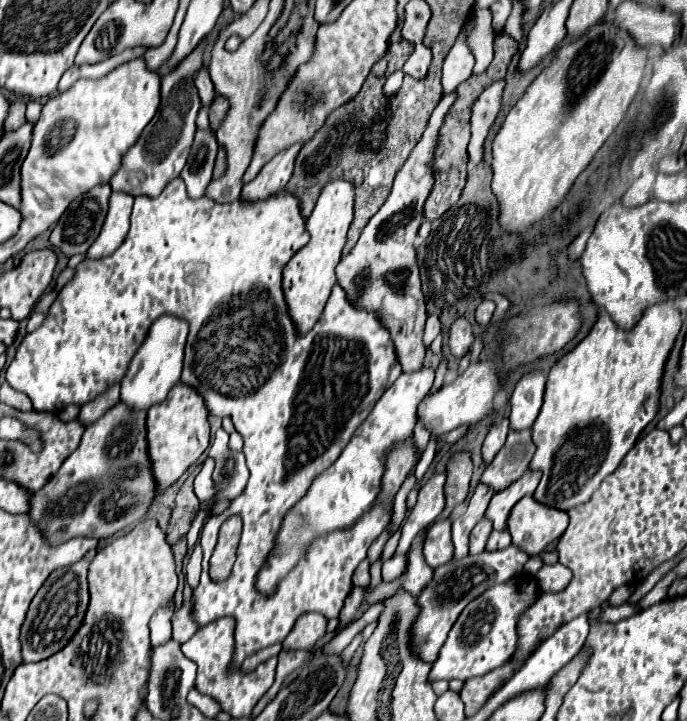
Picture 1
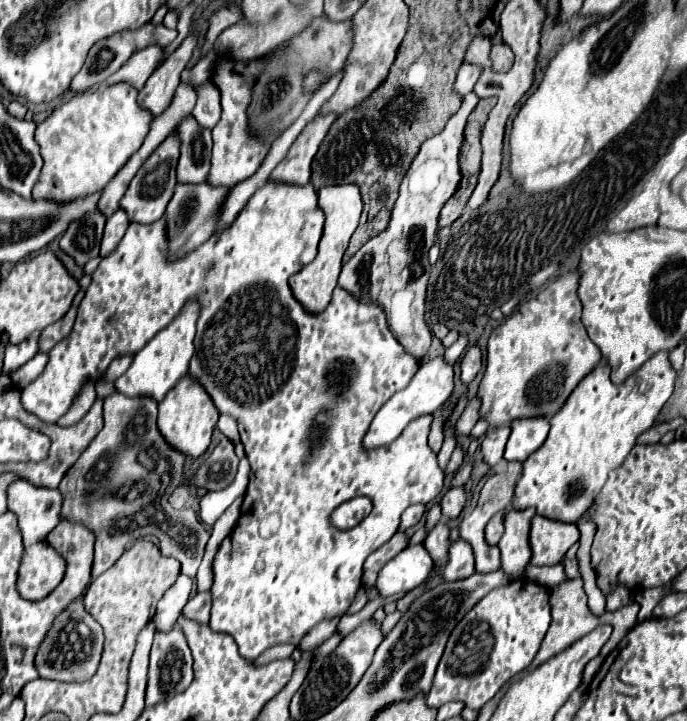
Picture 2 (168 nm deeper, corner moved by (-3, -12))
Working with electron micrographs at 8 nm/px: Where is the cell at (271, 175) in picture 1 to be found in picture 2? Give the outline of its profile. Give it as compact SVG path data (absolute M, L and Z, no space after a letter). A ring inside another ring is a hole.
M325 114L325 116L317 116L313 122L309 122L303 128L303 132L297 136L293 146L289 148L285 160L271 172L269 180L305 186L311 176L311 160L317 154L317 148L323 142L333 120L335 120L335 114Z

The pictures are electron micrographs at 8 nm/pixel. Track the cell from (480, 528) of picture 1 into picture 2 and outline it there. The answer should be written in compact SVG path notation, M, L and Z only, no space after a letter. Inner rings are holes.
M499 512L497 516L493 516L485 528L485 542L491 544L491 546L497 546L501 536L503 536L503 522L501 522L501 516L503 512Z

